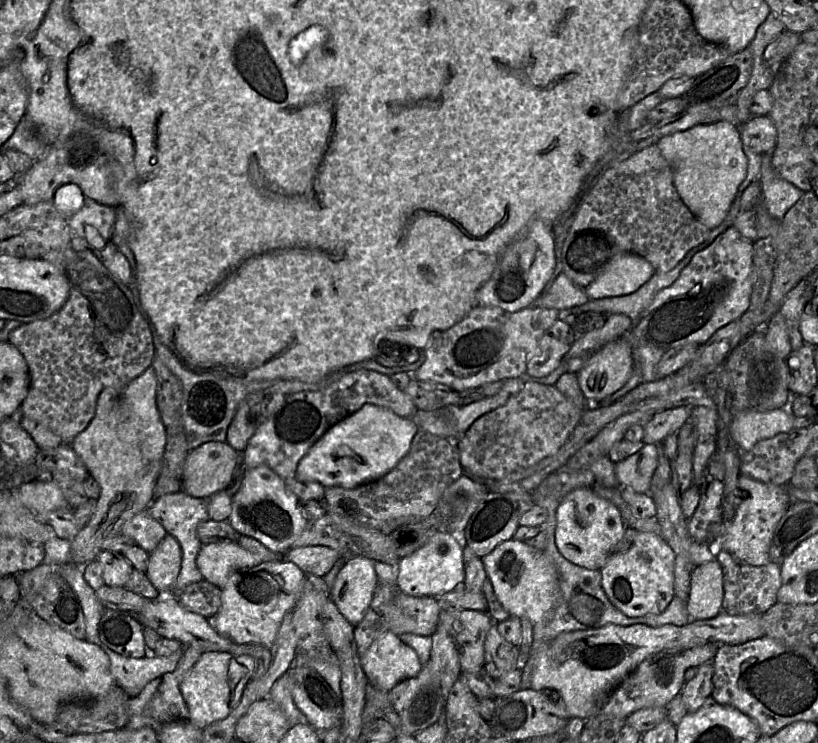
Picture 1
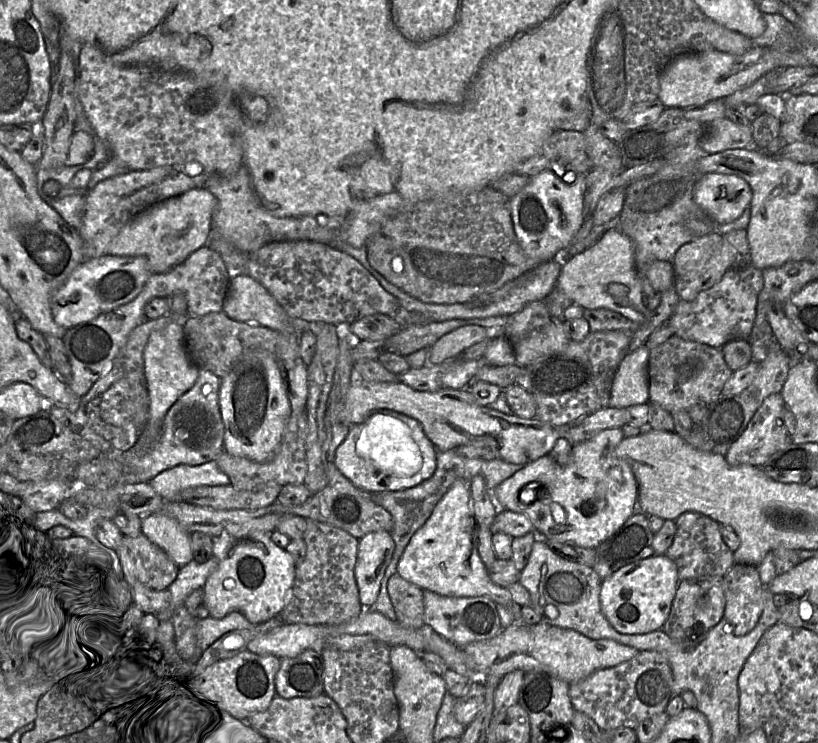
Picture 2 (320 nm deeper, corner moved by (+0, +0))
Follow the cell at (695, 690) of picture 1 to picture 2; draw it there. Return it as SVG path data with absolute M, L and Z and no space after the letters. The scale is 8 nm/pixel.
M735 564L723 578L723 589L726 601L724 618L730 624L734 636L744 636L755 627L764 606L764 585L757 568Z

